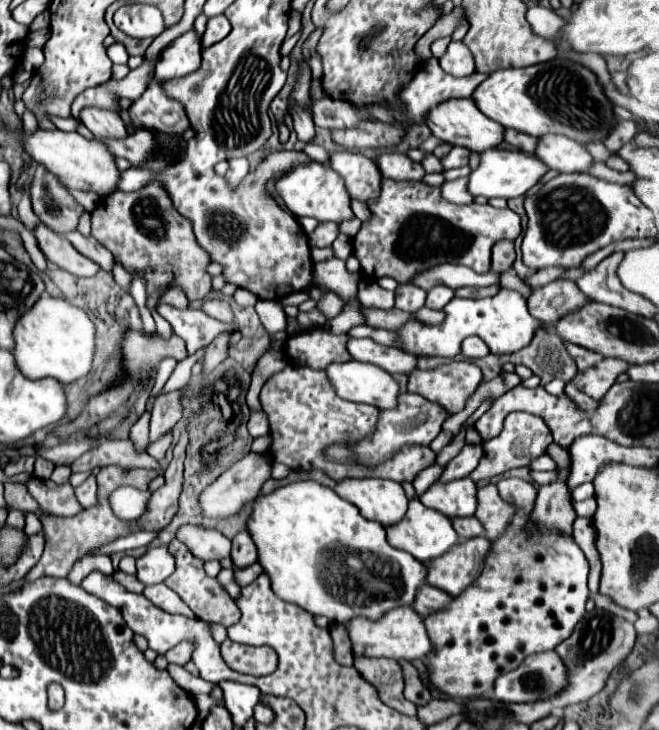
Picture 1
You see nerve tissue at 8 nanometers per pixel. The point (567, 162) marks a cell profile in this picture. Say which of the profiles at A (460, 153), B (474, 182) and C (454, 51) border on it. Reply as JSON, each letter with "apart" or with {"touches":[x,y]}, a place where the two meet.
{"A":"apart","B":{"touches":[541,161]},"C":"apart"}

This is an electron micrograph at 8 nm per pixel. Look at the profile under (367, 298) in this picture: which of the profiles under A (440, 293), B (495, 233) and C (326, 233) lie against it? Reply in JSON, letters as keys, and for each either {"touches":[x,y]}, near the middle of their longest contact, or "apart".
{"A":"apart","B":{"touches":[369,277]},"C":"apart"}

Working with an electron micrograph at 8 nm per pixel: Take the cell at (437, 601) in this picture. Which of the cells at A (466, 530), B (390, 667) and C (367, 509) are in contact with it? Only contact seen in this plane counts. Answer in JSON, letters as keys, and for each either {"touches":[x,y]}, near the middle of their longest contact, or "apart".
{"A":"apart","B":"apart","C":"apart"}

